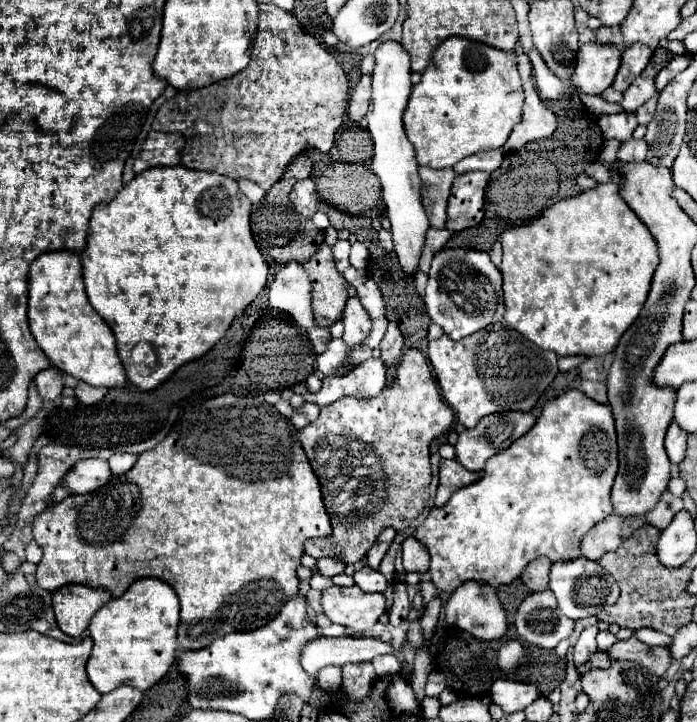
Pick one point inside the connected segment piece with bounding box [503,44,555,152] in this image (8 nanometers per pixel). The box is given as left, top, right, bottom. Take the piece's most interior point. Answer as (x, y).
(538, 122)

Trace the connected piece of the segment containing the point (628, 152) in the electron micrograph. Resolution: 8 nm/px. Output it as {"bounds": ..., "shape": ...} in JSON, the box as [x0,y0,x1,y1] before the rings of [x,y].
{"bounds":[617,138,649,162],"shape":[[[631,138],[631,140],[627,140],[619,146],[617,160],[621,160],[621,162],[641,162],[641,160],[645,160],[647,150],[649,150],[647,140]]]}

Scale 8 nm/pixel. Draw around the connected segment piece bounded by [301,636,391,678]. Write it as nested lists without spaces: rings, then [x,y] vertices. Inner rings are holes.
[[[319,636],[317,642],[313,642],[313,646],[305,650],[305,654],[301,654],[301,666],[309,676],[317,678],[319,670],[323,670],[325,666],[342,667],[344,664],[359,664],[373,660],[379,654],[391,654],[391,646],[367,636],[351,638]]]

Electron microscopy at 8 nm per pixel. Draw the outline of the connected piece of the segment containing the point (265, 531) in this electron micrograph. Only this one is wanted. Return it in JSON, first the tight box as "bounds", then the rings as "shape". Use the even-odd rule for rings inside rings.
{"bounds":[33,394,331,650],"shape":[[[223,394],[223,396],[211,398],[209,402],[201,402],[201,406],[195,406],[191,412],[181,414],[181,418],[173,424],[165,440],[161,440],[153,450],[139,454],[135,466],[129,472],[115,474],[105,486],[101,486],[95,492],[67,496],[65,500],[37,514],[33,520],[33,538],[43,550],[43,558],[37,568],[37,584],[41,588],[55,592],[57,588],[67,584],[83,584],[91,588],[105,588],[111,592],[113,598],[119,598],[137,578],[141,576],[159,578],[171,584],[181,600],[181,622],[179,622],[177,642],[185,650],[201,650],[203,646],[209,646],[213,640],[223,638],[231,632],[255,630],[271,622],[279,614],[281,606],[285,606],[285,602],[299,592],[297,566],[303,556],[305,540],[313,536],[329,536],[329,534],[331,534],[331,522],[323,506],[321,486],[303,452],[303,446],[297,440],[297,428],[293,426],[293,422],[287,416],[279,414],[277,408],[267,402],[237,398],[235,394]]]}

